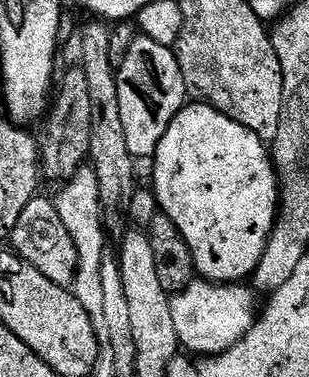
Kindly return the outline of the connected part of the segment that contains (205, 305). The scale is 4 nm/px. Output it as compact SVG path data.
M203 279L192 280L185 290L182 290L180 293L175 294L175 296L171 298L172 314L174 315L174 331L178 331L178 339L180 340L181 346L183 346L189 354L197 355L196 353L200 353L199 356L201 358L215 357L217 353L224 352L225 349L228 349L234 343L238 343L242 340L242 338L246 335L246 331L250 331L250 327L254 324L258 316L258 305L256 309L256 300L258 300L257 294L244 283L217 283Z

